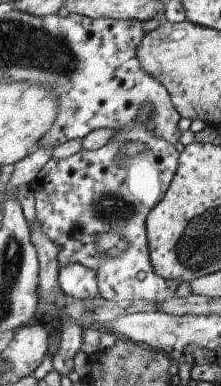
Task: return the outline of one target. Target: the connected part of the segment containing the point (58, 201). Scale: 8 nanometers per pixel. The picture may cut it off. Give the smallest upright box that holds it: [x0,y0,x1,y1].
[30,103,181,302]

